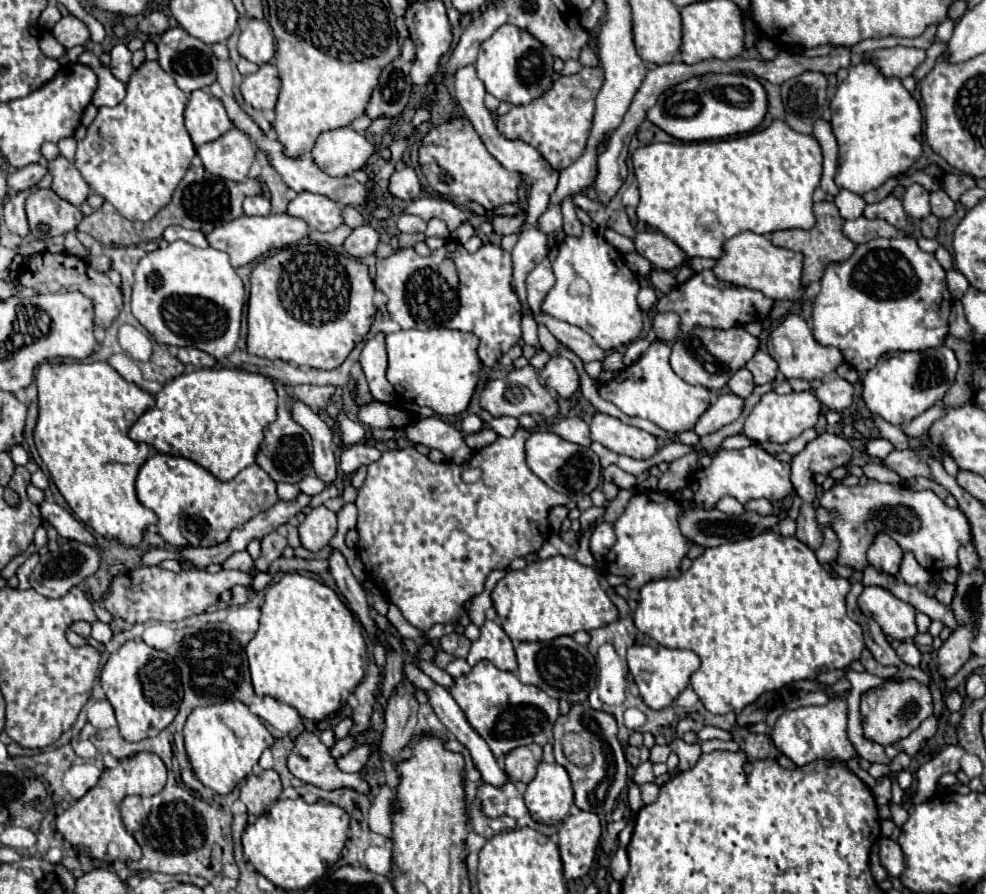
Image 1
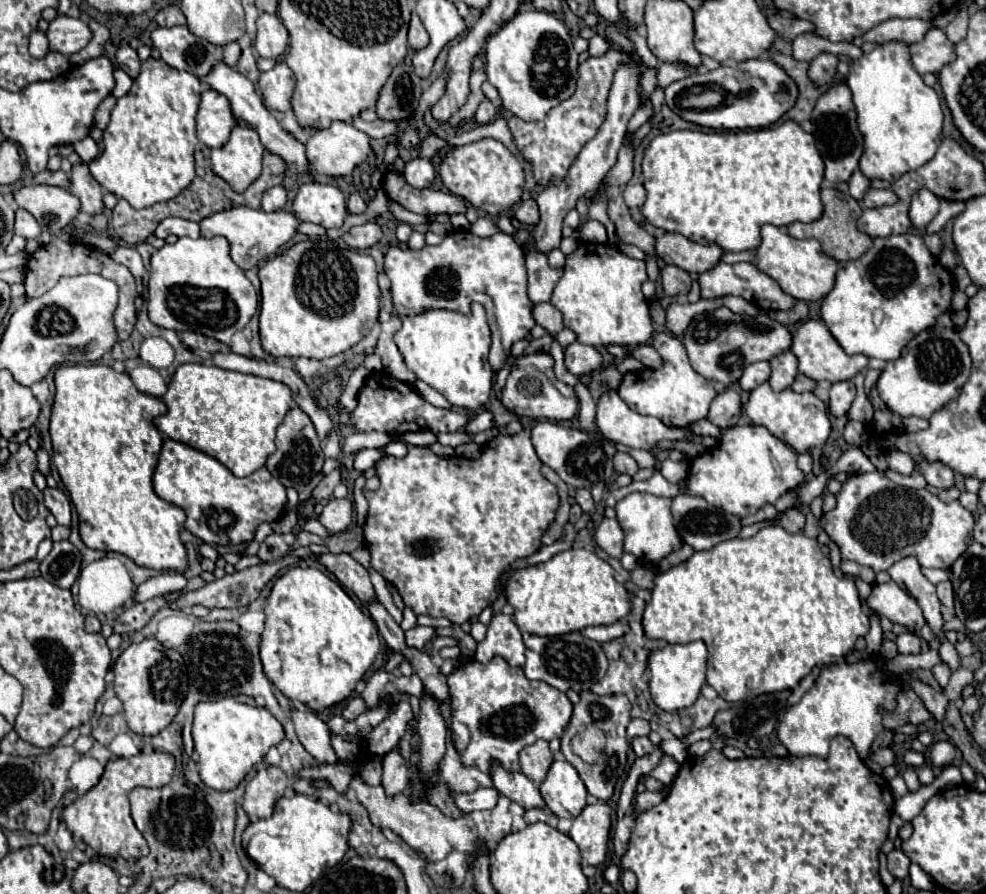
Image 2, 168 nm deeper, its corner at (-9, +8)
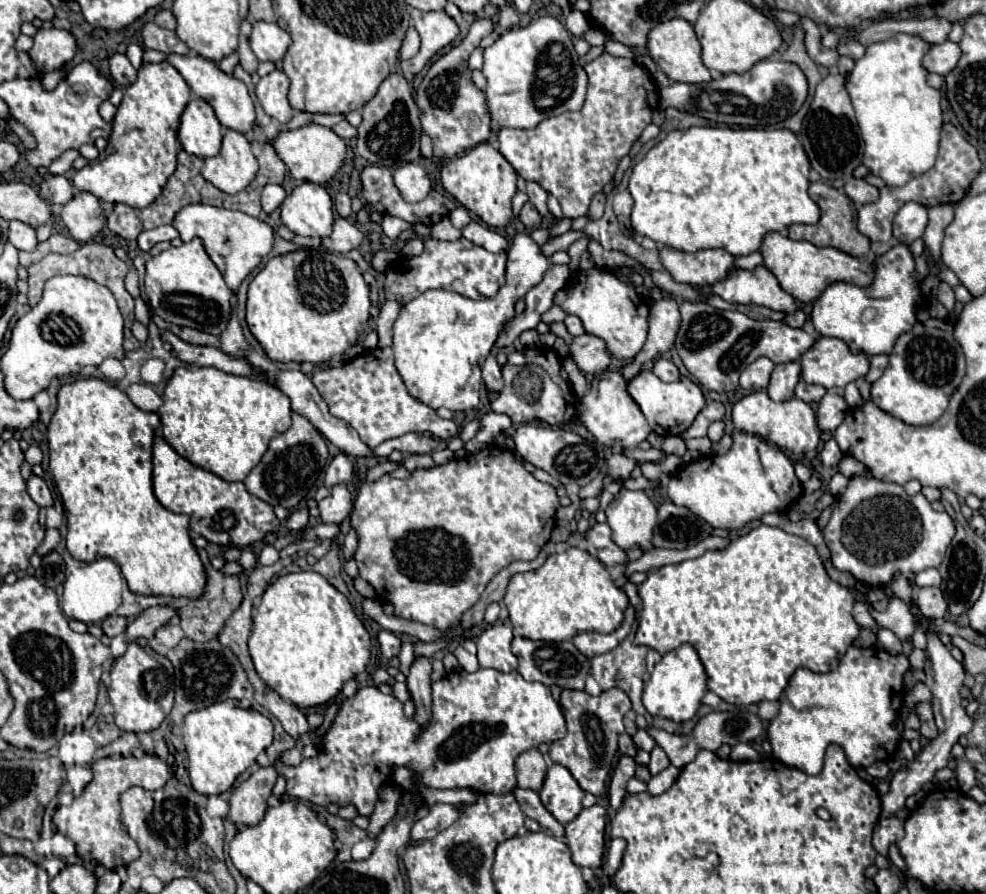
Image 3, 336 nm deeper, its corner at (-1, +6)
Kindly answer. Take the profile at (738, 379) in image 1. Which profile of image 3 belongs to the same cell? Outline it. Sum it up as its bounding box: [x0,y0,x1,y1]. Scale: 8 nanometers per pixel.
[740,357,774,391]

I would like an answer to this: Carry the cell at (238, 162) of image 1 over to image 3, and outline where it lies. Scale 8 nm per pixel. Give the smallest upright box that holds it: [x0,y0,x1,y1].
[202,129,258,195]

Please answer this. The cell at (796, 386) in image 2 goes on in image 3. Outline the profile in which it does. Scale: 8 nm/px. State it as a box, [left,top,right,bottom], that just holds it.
[796,381,826,403]

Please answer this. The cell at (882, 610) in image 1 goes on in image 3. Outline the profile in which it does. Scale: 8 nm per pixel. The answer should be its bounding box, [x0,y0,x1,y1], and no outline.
[872,599,916,641]

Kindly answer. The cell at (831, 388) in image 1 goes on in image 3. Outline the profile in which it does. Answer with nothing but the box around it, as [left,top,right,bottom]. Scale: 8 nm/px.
[816,393,848,431]

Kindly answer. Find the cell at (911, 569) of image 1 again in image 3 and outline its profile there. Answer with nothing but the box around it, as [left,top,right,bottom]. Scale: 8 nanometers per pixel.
[916,569,940,587]

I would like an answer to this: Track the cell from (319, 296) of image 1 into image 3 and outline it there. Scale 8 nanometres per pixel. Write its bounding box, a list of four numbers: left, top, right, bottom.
[246,249,370,363]

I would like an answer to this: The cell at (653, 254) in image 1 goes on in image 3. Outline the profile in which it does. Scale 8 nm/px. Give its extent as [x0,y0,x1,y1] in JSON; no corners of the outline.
[660,247,734,287]

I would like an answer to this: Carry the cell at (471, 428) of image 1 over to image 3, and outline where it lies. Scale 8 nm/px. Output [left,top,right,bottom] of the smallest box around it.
[312,347,458,447]

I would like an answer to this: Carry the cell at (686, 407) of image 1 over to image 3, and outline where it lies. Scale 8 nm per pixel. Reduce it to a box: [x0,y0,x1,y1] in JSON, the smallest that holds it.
[628,371,704,437]

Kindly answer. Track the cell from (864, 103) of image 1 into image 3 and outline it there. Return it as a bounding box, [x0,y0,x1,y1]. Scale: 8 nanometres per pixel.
[846,33,942,187]

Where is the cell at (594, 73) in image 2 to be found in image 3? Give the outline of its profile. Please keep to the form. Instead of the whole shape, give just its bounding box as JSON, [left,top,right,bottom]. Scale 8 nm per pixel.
[498,53,658,219]

